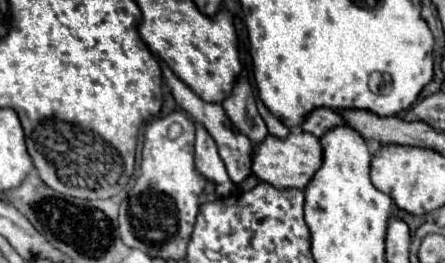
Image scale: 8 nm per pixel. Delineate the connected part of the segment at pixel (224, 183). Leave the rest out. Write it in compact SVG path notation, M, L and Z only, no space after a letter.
M197 125L197 139L195 139L195 169L205 177L205 181L213 181L217 185L215 195L229 197L235 191L235 183L229 179L225 165L217 153L217 145L213 137L205 131L203 125Z

